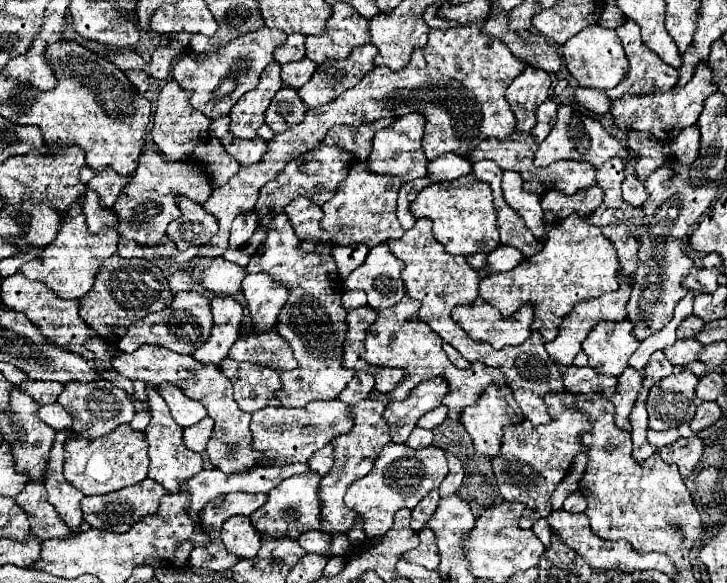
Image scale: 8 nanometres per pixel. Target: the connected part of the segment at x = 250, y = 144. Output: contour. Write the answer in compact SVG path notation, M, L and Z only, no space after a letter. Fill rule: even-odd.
M226 133L222 139L224 149L242 165L242 167L250 167L256 161L260 161L268 149L268 143L260 137L254 139L238 139L232 137L232 133Z

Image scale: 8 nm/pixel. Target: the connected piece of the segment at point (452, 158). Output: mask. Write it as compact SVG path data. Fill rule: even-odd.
M446 153L434 161L430 161L428 177L434 179L434 183L440 183L444 179L456 179L462 175L468 175L472 171L472 163L456 153Z

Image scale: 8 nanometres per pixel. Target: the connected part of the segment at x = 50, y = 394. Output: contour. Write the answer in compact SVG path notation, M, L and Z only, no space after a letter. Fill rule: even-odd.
M26 379L26 381L18 383L18 389L22 393L30 395L38 405L48 405L48 403L58 399L64 385L56 385L56 381L32 381L32 379Z

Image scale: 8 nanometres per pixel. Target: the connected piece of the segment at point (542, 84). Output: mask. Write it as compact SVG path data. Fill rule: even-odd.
M528 65L506 89L506 99L516 115L518 131L532 131L536 125L536 109L548 99L550 75Z

